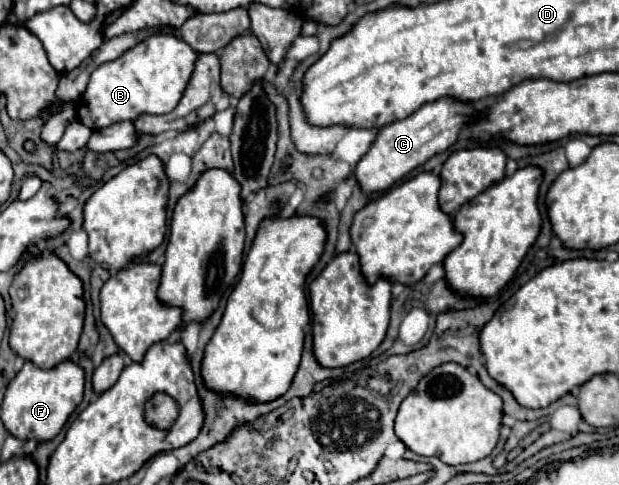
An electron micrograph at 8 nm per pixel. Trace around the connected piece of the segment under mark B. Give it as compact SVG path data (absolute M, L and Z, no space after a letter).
M159 33L151 39L145 39L131 51L125 51L119 59L105 63L93 71L91 81L81 101L77 103L79 121L97 131L117 121L133 121L145 113L163 115L173 111L183 95L183 87L191 77L195 59L197 53L173 35Z

